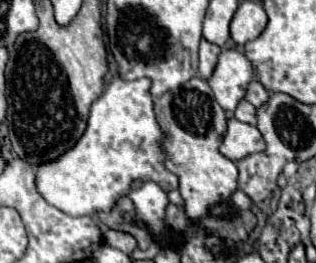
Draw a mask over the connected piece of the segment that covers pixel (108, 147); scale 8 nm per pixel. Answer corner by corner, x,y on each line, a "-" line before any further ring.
119,74
113,78
105,92
93,102
87,130
77,146
55,162
37,168
37,188
49,204
69,216
93,216
111,212
117,200
131,192
135,180
155,182
165,192
177,188
177,176
163,166
167,160
161,148
163,130
155,120
149,88
149,78
123,80

